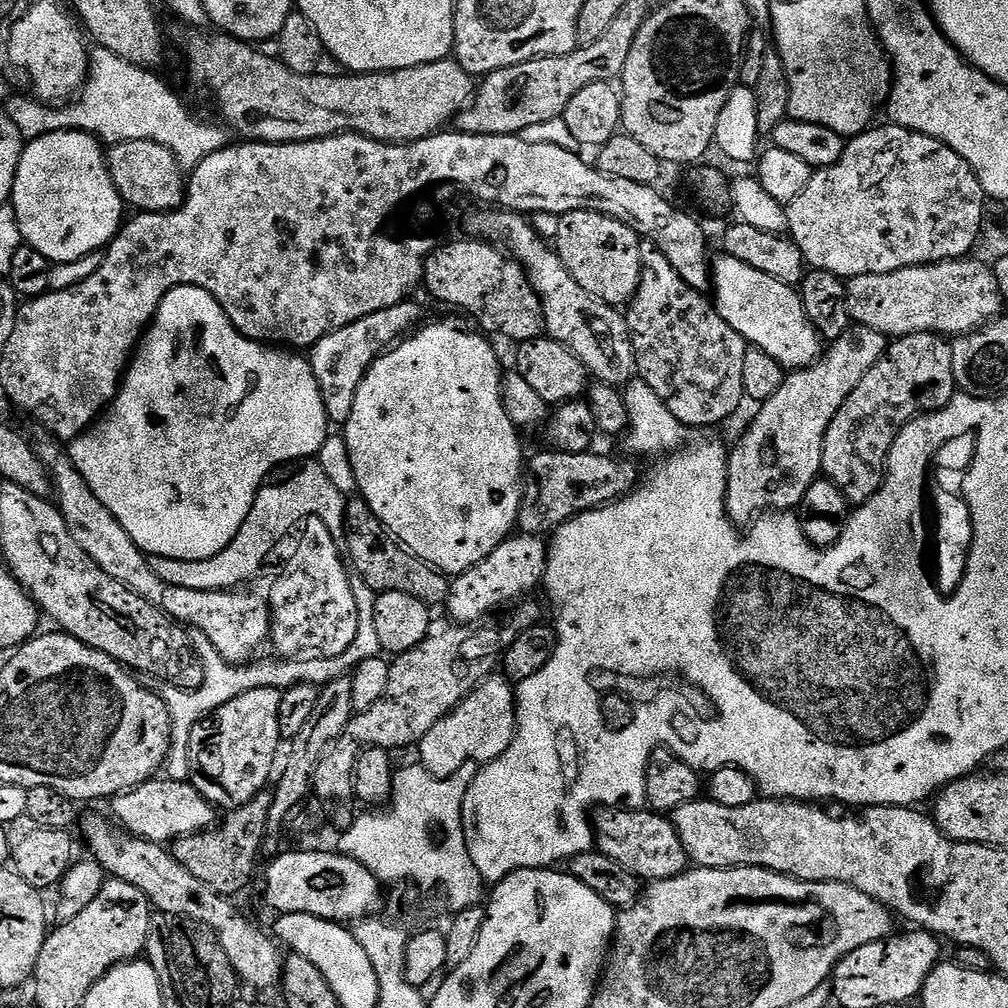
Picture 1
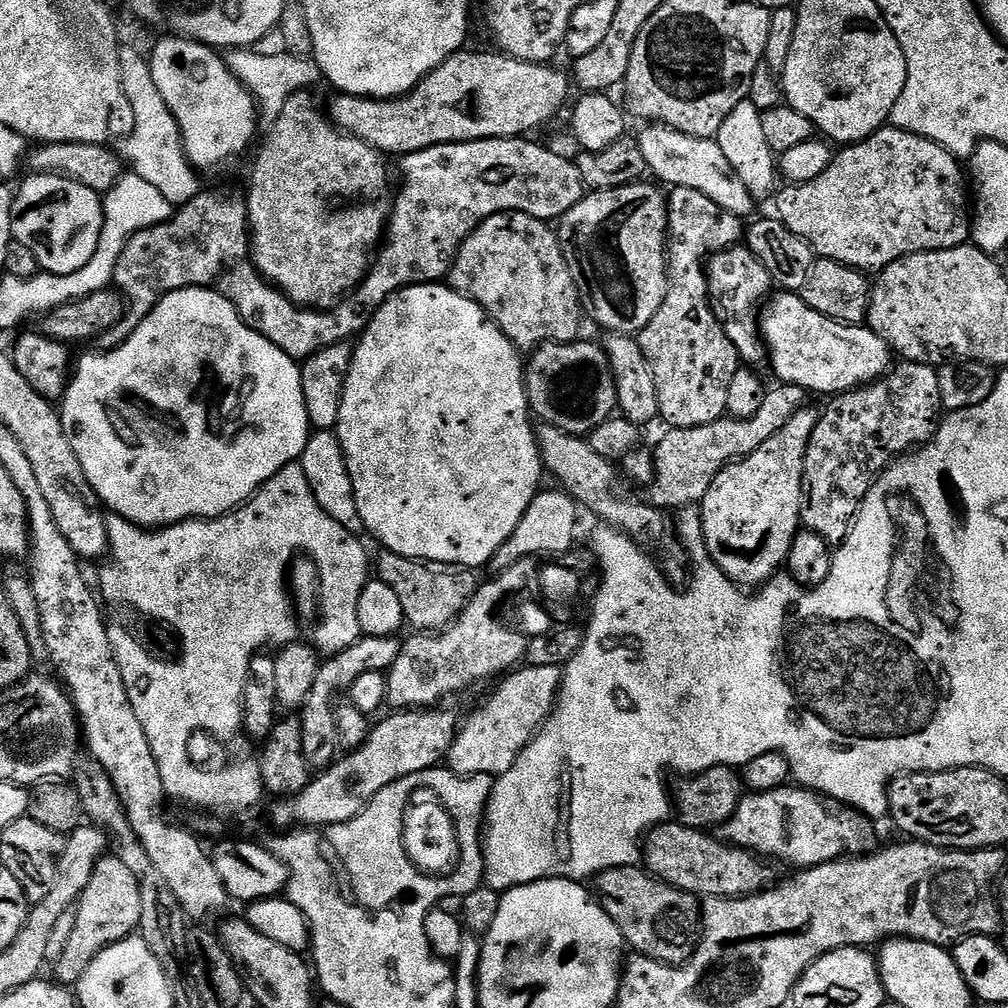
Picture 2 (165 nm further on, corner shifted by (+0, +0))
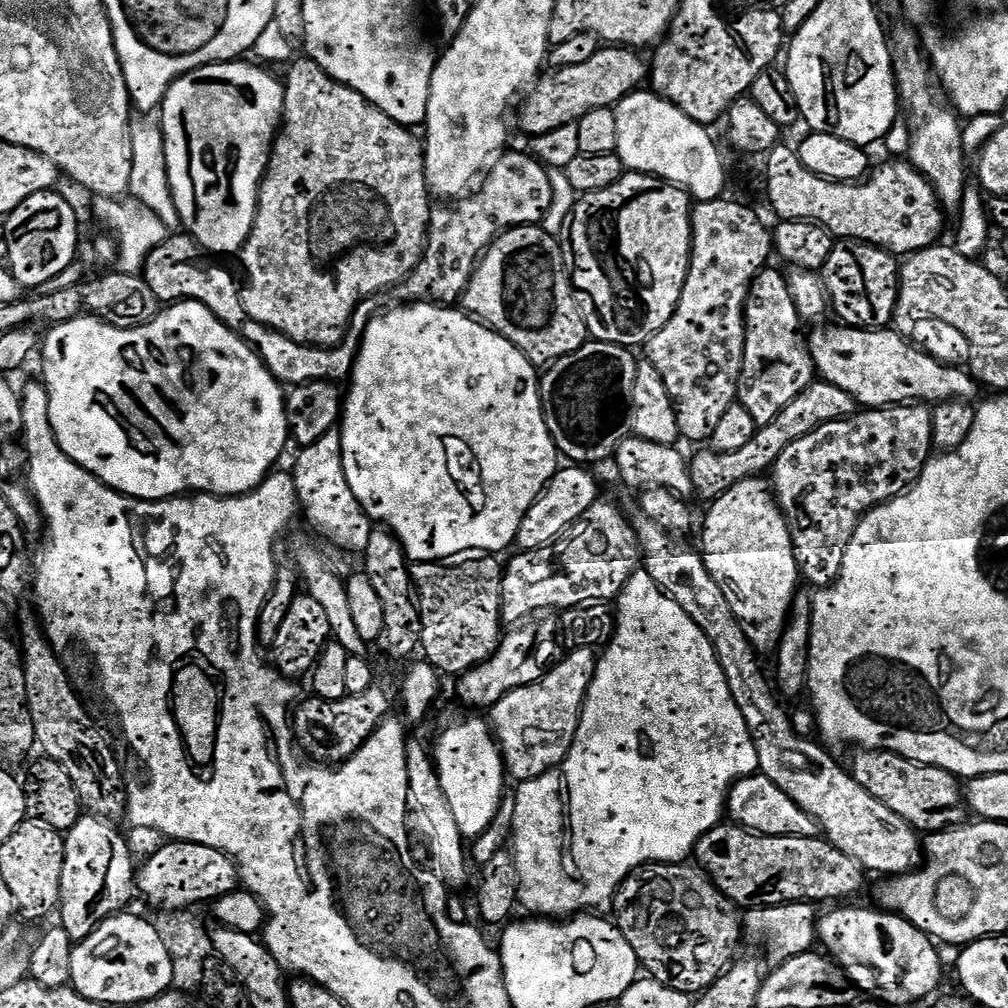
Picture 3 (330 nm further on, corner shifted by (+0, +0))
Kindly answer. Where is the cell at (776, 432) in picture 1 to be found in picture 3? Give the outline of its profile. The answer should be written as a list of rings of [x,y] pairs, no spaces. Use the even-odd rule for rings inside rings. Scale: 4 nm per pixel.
[[[751,476],[738,482],[738,486],[730,486],[726,494],[711,501],[707,508],[704,529],[700,532],[701,545],[699,544],[706,566],[714,582],[722,586],[722,594],[726,594],[726,602],[730,602],[730,610],[734,610],[734,618],[738,618],[753,648],[760,654],[775,653],[780,647],[784,627],[788,625],[788,618],[792,614],[792,604],[796,601],[802,577],[796,561],[796,551],[792,545],[792,531],[788,529],[788,519],[780,509],[780,502],[773,485],[767,479]]]

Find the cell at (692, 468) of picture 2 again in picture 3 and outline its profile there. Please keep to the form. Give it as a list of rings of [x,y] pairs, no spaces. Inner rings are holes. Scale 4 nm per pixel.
[[[822,378],[817,379],[806,390],[802,390],[802,394],[798,394],[798,398],[794,398],[794,402],[790,402],[790,406],[786,406],[786,410],[782,410],[782,414],[778,414],[774,422],[757,427],[754,438],[750,438],[750,442],[746,442],[742,450],[733,452],[707,450],[708,452],[700,452],[696,457],[691,457],[690,467],[695,495],[697,497],[700,495],[704,502],[711,502],[726,494],[730,486],[738,486],[738,482],[746,478],[763,477],[775,466],[782,450],[786,450],[790,442],[806,438],[806,434],[818,430],[818,426],[826,422],[846,420],[849,416],[855,416],[857,411],[856,400],[850,394],[846,394],[846,390],[838,390],[838,386],[828,384]]]

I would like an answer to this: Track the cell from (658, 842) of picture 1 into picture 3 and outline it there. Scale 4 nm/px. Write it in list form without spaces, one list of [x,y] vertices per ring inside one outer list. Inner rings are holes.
[[[721,822],[711,828],[696,843],[694,860],[700,871],[712,879],[718,891],[726,894],[726,898],[744,910],[773,908],[779,904],[807,904],[820,900],[848,902],[851,896],[863,890],[866,879],[861,864],[854,862],[854,858],[846,858],[842,850],[820,836],[760,836],[735,822]]]

